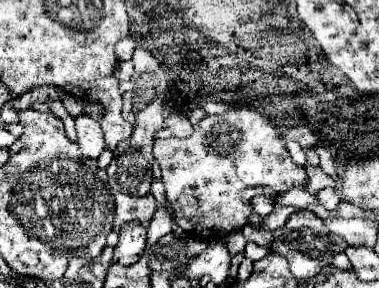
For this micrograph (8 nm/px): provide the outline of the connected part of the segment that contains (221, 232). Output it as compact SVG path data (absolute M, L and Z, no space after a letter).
M249 108L207 116L185 140L155 140L153 154L163 172L165 198L173 204L175 222L187 234L203 238L225 236L247 224L251 204L241 198L245 188L269 186L277 196L307 182L305 168L293 164L275 126L257 110Z

